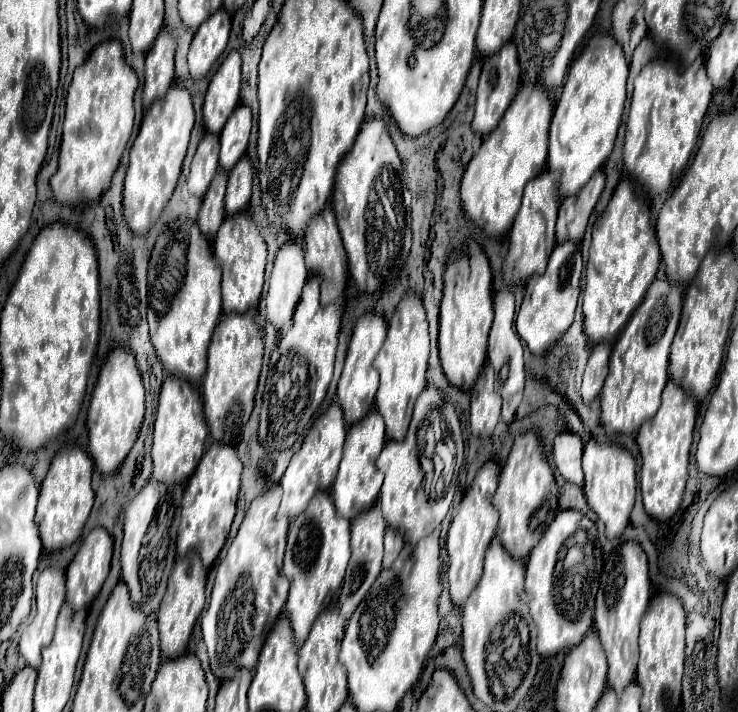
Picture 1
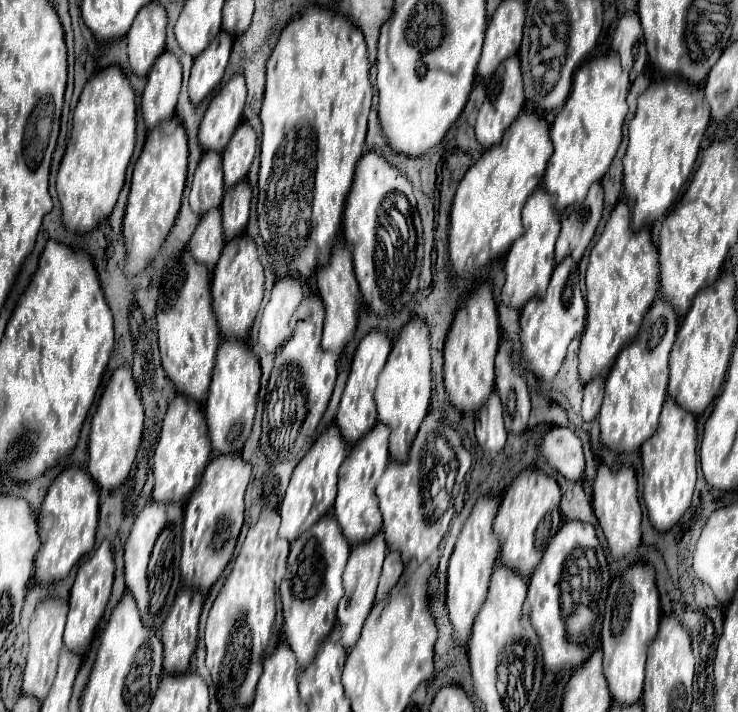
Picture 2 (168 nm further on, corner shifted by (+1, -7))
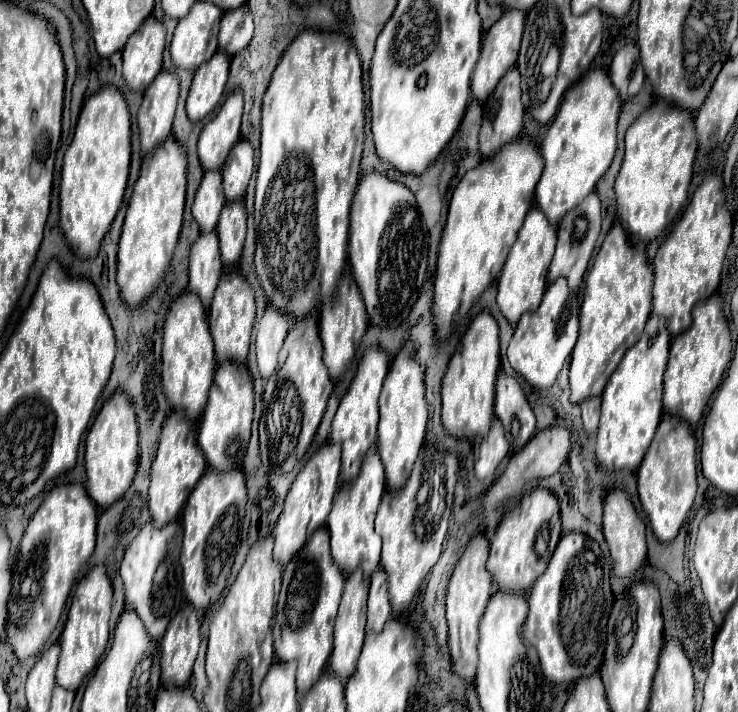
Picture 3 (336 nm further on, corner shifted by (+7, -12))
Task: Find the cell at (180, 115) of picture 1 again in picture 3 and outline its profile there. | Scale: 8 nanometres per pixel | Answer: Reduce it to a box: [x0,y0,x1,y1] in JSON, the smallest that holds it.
[118,138,186,306]

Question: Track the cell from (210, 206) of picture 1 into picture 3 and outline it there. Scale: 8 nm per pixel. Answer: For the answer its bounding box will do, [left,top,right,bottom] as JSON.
[190,232,222,308]

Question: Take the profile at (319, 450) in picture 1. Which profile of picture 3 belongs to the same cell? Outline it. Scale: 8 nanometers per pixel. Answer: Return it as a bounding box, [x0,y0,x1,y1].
[274,442,340,564]

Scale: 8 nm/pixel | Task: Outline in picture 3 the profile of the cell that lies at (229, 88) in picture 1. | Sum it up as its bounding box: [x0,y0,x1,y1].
[198,90,242,170]

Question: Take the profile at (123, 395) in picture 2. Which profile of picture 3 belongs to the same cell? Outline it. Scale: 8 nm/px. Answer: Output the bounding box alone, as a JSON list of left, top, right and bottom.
[86,392,138,506]

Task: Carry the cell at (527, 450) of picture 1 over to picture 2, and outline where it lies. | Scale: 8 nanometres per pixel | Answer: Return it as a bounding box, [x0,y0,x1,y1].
[494,469,562,579]

